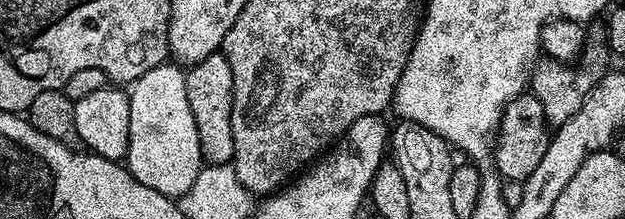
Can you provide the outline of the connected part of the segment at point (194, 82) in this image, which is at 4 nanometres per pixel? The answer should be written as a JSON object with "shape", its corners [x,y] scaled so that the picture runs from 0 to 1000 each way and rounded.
{"shape":[[[349,233],[331,251],[331,269],[301,301],[296,374],[299,470],[306,470],[306,525],[312,525],[312,580],[318,580],[323,721],[338,753],[368,749],[376,671],[376,635],[370,616],[370,507],[373,502],[370,288],[363,288],[358,237]]]}

